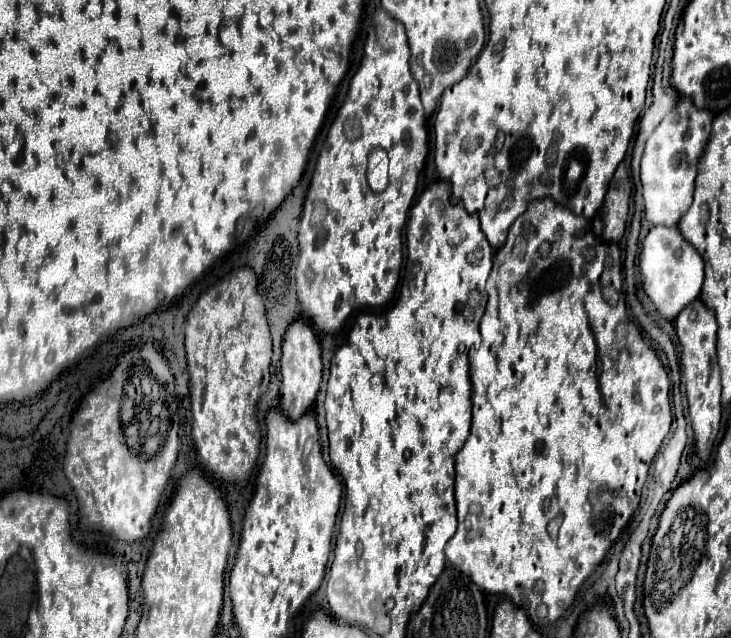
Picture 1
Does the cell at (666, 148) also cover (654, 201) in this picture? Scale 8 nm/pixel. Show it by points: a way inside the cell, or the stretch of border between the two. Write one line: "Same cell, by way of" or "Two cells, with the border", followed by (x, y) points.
Same cell, by way of (667, 177)

